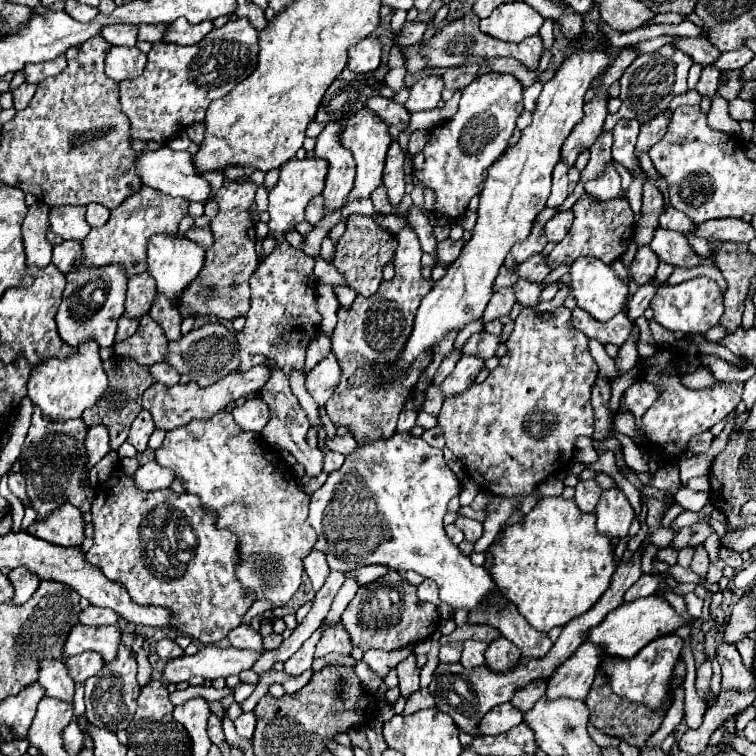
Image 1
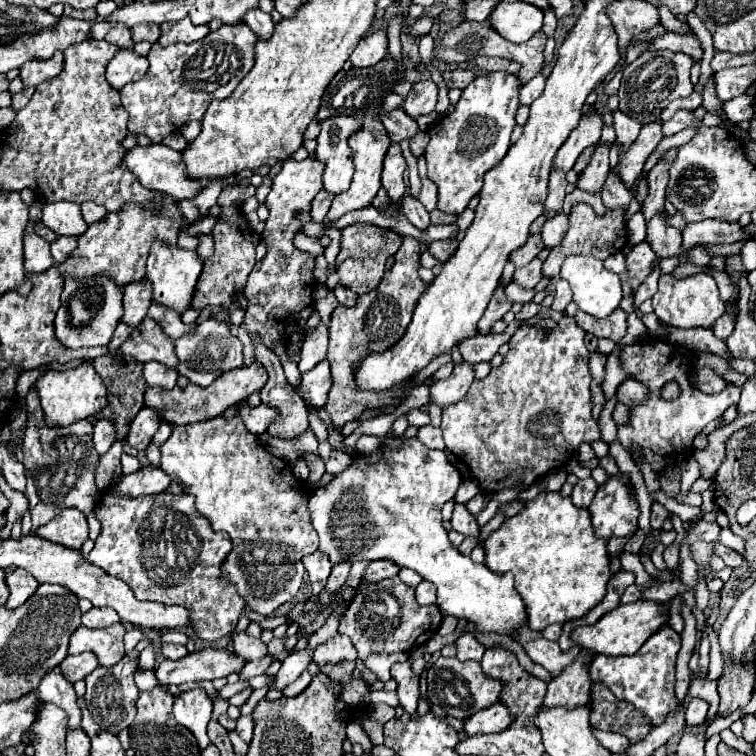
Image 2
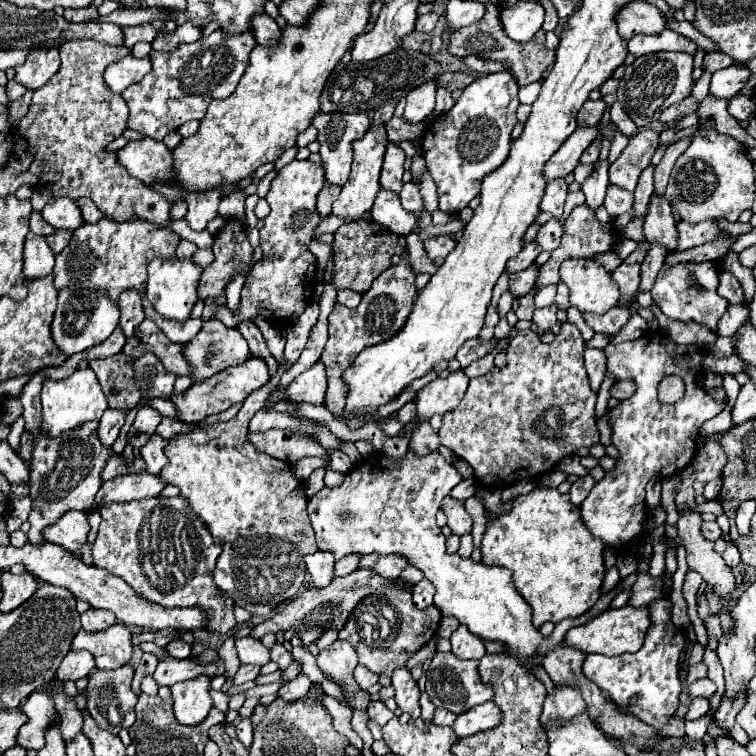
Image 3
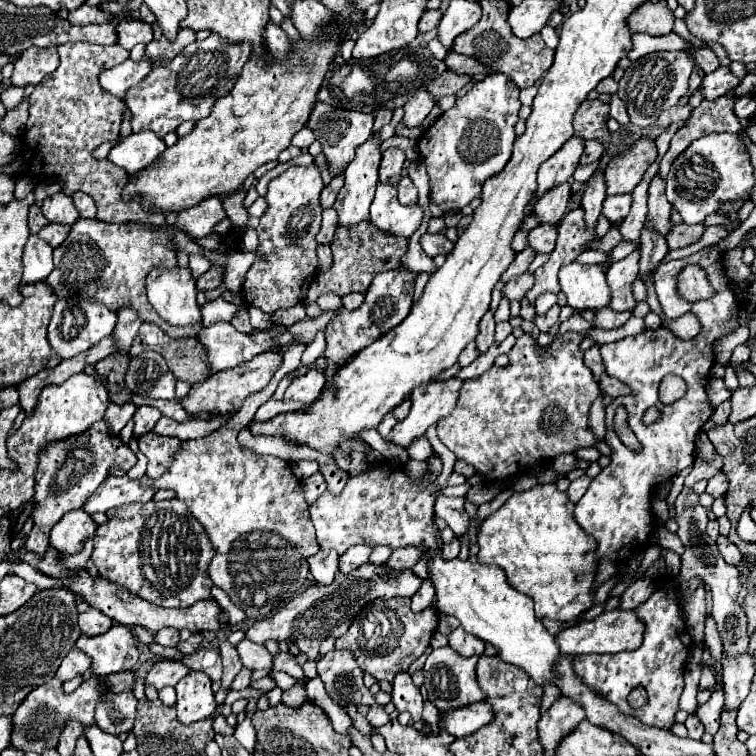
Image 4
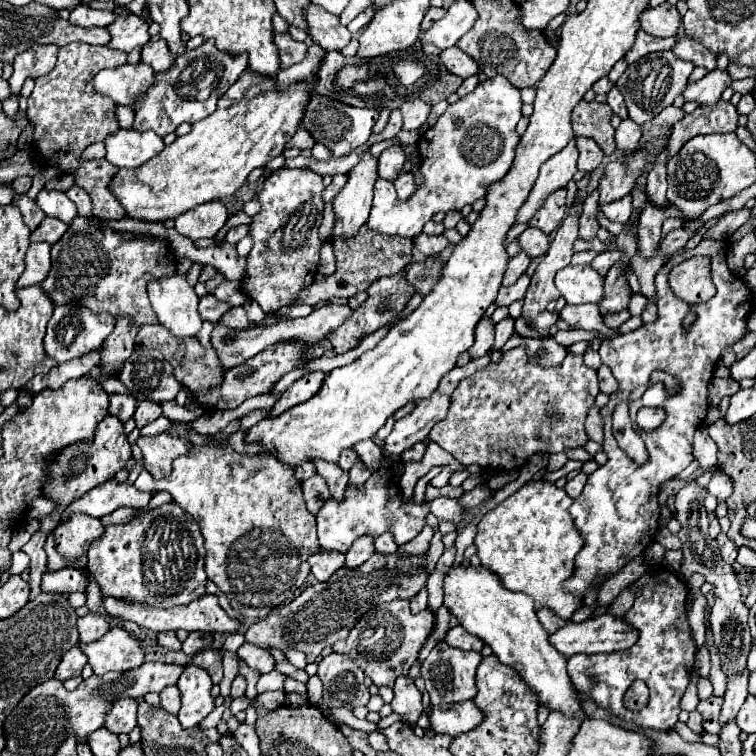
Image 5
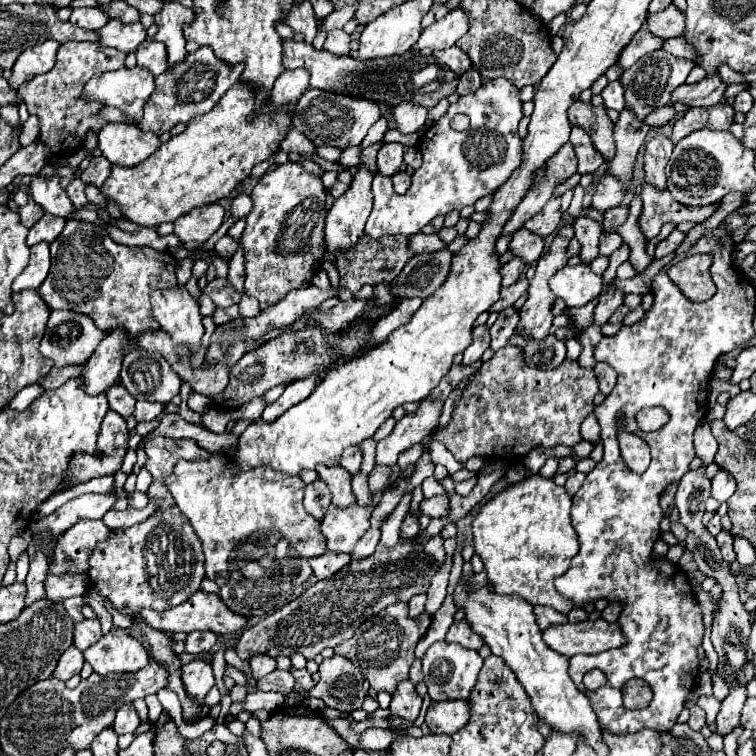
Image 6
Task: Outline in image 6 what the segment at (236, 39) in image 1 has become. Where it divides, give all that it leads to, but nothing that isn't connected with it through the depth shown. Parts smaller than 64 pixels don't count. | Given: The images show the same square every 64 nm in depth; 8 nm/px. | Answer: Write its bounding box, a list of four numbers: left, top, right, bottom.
[138,46,242,136]

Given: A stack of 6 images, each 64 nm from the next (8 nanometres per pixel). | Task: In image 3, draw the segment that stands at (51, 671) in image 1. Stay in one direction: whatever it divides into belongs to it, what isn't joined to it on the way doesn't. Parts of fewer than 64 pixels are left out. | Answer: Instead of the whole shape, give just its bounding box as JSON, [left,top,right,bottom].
[54,680,82,744]

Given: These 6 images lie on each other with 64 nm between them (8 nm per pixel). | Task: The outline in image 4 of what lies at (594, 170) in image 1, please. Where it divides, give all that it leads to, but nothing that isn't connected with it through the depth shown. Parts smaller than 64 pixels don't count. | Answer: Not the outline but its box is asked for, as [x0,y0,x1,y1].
[582,174,606,230]

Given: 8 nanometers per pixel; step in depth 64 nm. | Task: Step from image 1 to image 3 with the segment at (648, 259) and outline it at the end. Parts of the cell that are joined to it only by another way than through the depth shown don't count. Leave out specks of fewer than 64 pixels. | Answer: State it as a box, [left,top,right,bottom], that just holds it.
[612,244,648,308]

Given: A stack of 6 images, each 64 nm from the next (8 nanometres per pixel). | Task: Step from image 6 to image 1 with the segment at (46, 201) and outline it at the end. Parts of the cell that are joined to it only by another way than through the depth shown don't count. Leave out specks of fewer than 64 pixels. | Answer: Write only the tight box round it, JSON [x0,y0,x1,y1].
[50,206,90,240]

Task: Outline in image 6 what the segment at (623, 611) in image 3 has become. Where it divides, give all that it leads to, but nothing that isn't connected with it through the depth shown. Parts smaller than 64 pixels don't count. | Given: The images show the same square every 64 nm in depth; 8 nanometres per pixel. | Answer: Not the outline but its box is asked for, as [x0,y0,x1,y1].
[542,620,624,658]

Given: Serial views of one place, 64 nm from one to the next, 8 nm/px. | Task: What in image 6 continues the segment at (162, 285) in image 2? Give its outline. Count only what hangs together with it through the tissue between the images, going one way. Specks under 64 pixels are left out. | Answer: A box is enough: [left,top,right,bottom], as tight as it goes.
[152,288,204,352]

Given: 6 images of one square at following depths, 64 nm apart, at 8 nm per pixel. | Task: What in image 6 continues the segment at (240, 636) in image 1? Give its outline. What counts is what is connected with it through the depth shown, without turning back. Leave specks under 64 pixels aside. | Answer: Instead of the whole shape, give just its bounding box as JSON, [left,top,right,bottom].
[250,656,276,680]

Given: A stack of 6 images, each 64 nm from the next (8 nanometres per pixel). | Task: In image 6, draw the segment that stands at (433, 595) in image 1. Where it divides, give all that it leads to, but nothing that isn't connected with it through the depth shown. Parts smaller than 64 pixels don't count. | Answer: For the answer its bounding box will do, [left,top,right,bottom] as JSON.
[408,594,426,618]

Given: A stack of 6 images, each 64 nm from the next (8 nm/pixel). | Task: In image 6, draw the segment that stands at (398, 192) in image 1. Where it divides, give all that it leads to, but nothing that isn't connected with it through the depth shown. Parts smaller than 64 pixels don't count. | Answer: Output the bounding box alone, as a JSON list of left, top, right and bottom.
[378,142,404,176]

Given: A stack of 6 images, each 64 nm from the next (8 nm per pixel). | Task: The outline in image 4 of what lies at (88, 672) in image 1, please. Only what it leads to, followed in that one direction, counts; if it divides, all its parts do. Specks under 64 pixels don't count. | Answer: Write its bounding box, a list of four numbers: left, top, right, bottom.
[56,648,90,682]

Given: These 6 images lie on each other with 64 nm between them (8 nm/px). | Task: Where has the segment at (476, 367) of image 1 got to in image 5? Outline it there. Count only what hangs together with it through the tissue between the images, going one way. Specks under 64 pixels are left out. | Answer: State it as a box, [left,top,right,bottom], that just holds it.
[382,392,450,458]

